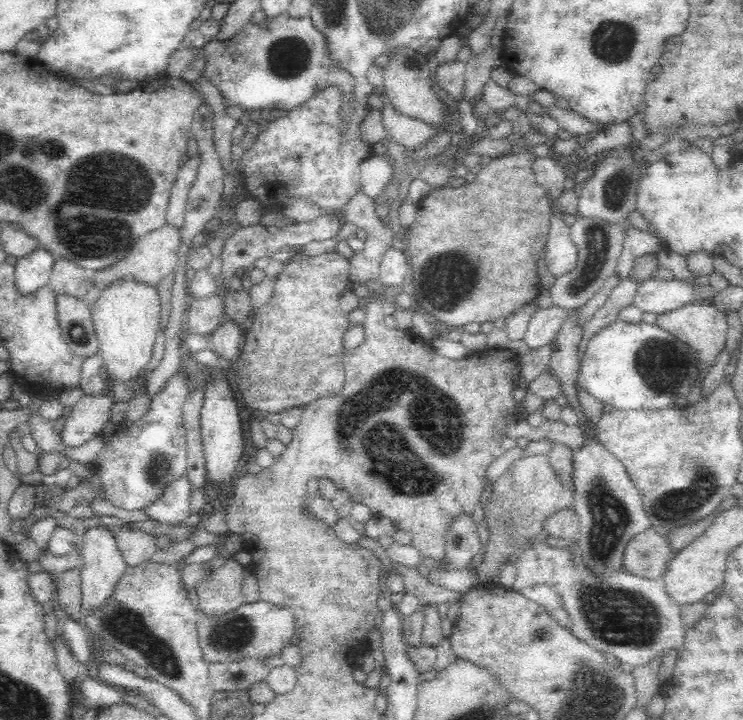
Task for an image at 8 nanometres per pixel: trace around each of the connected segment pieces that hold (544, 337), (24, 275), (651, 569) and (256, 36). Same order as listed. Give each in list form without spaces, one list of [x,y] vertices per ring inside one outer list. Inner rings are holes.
[[[536,304],[529,312],[528,324],[523,336],[523,340],[530,351],[547,346],[567,312],[568,310],[557,306],[544,308],[544,306]]]
[[[36,243],[32,250],[18,257],[15,264],[15,280],[24,293],[40,289],[49,284],[50,273],[57,258],[48,247]]]
[[[651,526],[648,529],[641,530],[640,534],[636,534],[626,542],[621,564],[626,570],[638,576],[654,580],[661,579],[670,560],[670,549],[668,549],[666,538],[657,534]]]
[[[282,12],[282,14],[264,16],[260,22],[249,19],[232,38],[206,43],[199,57],[204,60],[204,66],[198,79],[204,79],[209,89],[217,91],[225,108],[236,106],[247,114],[253,110],[254,112],[260,110],[290,112],[318,94],[322,94],[327,88],[340,86],[349,90],[352,84],[352,79],[342,66],[330,38],[313,24],[310,15],[293,18],[287,12]]]

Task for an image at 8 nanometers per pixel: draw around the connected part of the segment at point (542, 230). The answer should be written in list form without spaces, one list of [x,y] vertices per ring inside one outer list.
[[[518,148],[518,154],[508,154],[502,158],[492,158],[489,164],[484,168],[477,169],[476,178],[472,182],[465,182],[460,187],[451,187],[450,184],[432,188],[426,198],[423,198],[416,204],[416,218],[414,222],[407,228],[407,236],[409,243],[405,247],[407,260],[410,264],[410,271],[414,277],[414,306],[423,312],[431,322],[437,326],[447,324],[451,329],[462,330],[466,324],[470,322],[478,322],[478,324],[493,321],[501,322],[502,318],[506,318],[510,313],[518,310],[521,306],[528,305],[539,294],[542,288],[541,280],[536,272],[536,261],[544,254],[544,246],[547,241],[549,231],[549,211],[546,193],[543,188],[537,184],[532,174],[529,158],[532,153],[528,150]]]

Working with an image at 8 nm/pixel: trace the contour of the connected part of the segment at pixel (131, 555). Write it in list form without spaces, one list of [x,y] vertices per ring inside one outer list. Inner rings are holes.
[[[115,529],[115,536],[128,567],[152,558],[160,550],[156,538],[142,530]]]

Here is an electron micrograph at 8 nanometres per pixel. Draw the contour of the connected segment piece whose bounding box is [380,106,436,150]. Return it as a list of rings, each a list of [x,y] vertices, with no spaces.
[[[394,106],[380,109],[380,126],[387,136],[394,138],[406,150],[412,150],[436,132],[436,126],[427,125],[422,119],[412,117]]]

